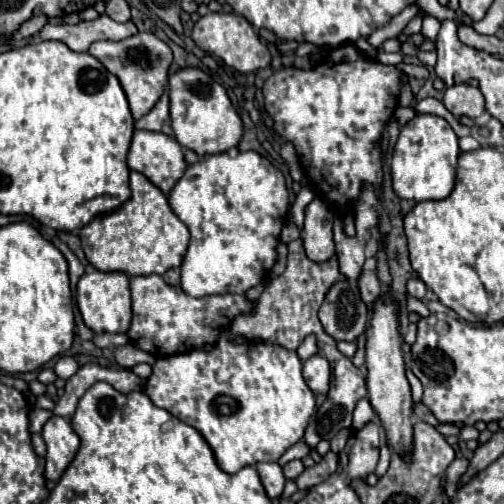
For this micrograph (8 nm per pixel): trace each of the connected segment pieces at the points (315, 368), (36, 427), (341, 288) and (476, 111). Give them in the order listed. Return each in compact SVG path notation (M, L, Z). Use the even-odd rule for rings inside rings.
M315 354L309 360L305 360L303 362L303 378L315 394L327 394L329 378L331 378L331 368L329 368L327 358L323 358L321 354Z
M33 408L33 410L29 412L29 432L31 432L31 434L37 434L37 432L41 432L43 424L45 424L45 422L47 422L47 418L52 415L53 413L49 412L49 410Z
M335 282L319 310L319 320L335 340L357 340L365 332L367 322L367 306L361 300L357 282Z
M455 84L447 88L443 96L443 104L455 116L479 118L485 112L485 100L481 90L469 84Z

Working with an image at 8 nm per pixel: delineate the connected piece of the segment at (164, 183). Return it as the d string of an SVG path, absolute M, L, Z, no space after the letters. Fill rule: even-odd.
M135 130L127 154L127 166L147 176L163 190L163 194L169 194L187 168L179 142L173 136L149 130Z

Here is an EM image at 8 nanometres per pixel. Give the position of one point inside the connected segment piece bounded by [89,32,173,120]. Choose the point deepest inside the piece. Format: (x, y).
(141, 62)

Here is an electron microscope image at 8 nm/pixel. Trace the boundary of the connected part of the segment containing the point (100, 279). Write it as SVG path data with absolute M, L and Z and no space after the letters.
M93 270L79 278L77 284L77 306L85 320L85 324L101 334L101 332L113 332L113 334L125 334L131 324L131 294L129 294L129 278L123 272L101 272Z

